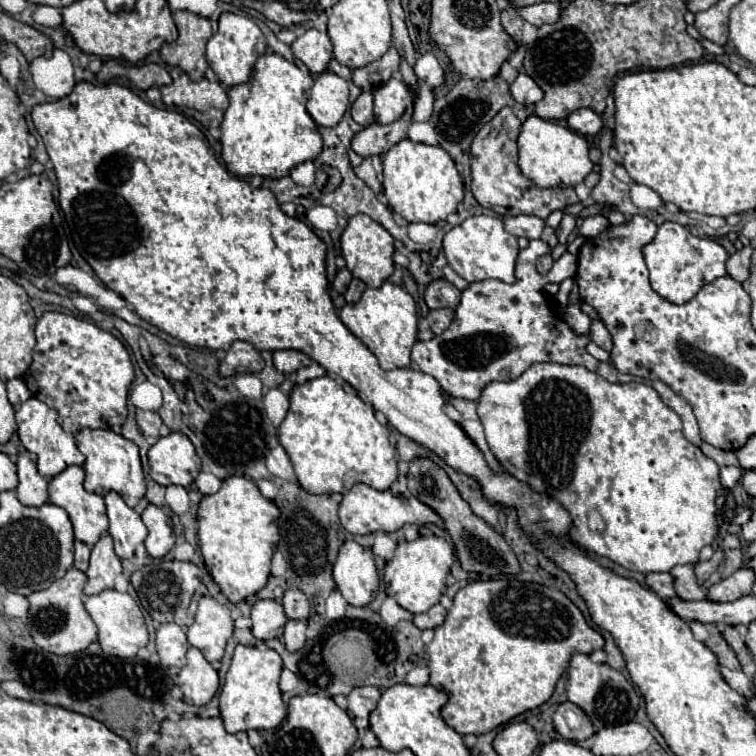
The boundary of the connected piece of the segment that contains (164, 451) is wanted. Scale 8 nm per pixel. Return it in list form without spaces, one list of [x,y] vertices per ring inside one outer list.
[[[183,433],[161,437],[148,451],[149,475],[159,485],[193,485],[201,471],[199,455]]]

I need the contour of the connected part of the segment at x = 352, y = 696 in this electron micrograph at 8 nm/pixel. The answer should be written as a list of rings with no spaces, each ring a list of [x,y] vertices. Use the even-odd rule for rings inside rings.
[[[357,687],[347,695],[347,711],[353,717],[369,717],[369,713],[375,709],[379,701],[379,689],[377,687]]]

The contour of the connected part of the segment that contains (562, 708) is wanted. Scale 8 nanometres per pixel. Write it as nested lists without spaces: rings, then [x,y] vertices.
[[[565,701],[557,707],[557,711],[553,715],[553,725],[565,739],[575,741],[575,743],[583,741],[595,733],[593,723],[587,717],[587,713],[583,713],[583,709],[579,709],[571,701]]]

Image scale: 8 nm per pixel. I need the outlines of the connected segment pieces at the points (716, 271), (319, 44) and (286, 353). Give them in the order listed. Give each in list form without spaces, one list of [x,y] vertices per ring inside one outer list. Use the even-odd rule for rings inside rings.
[[[665,221],[663,225],[659,225],[655,239],[643,245],[643,257],[649,267],[653,291],[677,305],[691,301],[697,295],[697,291],[709,281],[727,275],[727,251],[717,241],[709,237],[695,237],[687,227],[673,221]]]
[[[307,29],[301,37],[291,43],[293,55],[301,59],[311,73],[323,73],[333,57],[333,45],[327,33],[317,29]]]
[[[283,349],[283,351],[273,351],[273,363],[281,373],[295,373],[297,369],[309,365],[309,357],[295,349]]]

